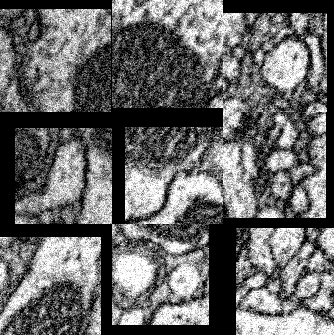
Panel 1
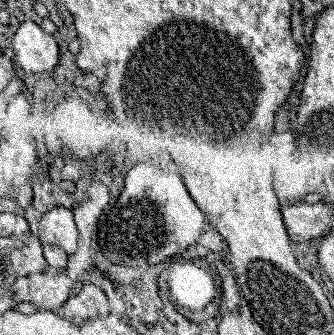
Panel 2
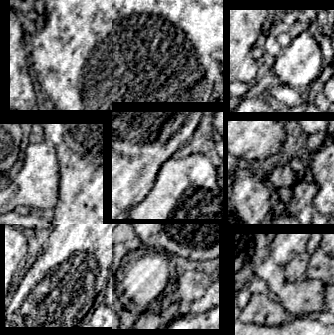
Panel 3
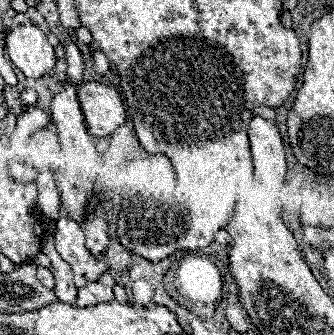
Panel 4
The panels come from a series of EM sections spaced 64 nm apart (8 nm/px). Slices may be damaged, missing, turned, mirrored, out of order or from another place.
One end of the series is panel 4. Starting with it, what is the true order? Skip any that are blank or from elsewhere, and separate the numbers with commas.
4, 1, 3, 2

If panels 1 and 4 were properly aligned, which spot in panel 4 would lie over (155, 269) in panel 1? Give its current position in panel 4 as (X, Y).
(172, 281)

